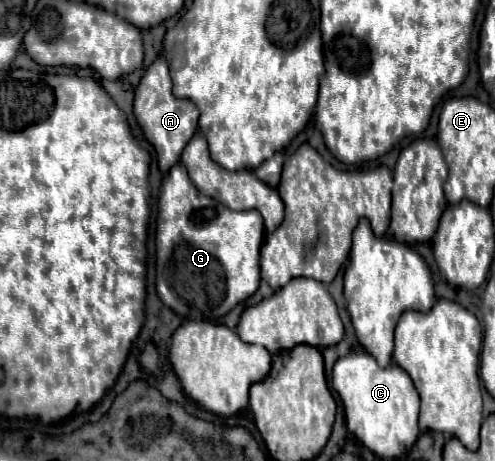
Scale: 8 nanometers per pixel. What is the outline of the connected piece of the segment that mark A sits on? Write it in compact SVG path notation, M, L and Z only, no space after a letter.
M159 55L147 73L141 77L141 83L135 91L135 103L133 103L133 113L137 117L137 123L141 125L147 141L155 147L157 151L157 161L159 169L163 175L169 173L169 169L181 159L181 153L189 139L197 131L197 121L199 121L199 109L195 107L193 101L189 99L177 99L171 93L171 77L169 77L169 67L163 55Z

